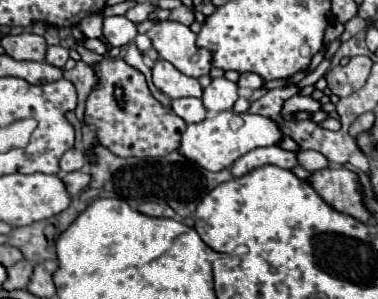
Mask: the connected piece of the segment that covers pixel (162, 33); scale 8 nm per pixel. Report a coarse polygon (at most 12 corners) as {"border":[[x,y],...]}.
{"border":[[144,21],[160,57],[184,75],[210,75],[212,55],[190,27]]}

